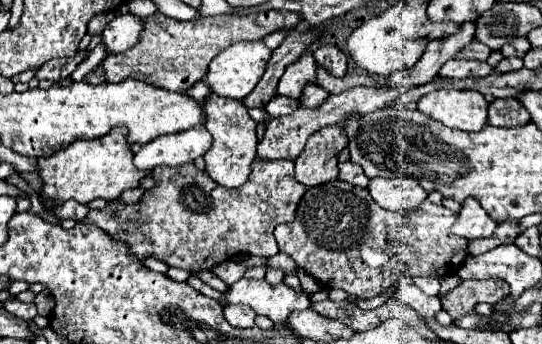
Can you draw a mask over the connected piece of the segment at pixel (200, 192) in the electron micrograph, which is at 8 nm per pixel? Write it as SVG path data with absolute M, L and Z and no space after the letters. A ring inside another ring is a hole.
M254 158L252 172L248 182L240 188L224 188L216 184L204 170L198 170L194 162L190 166L182 166L182 170L166 170L160 166L152 170L152 178L156 186L144 194L138 204L124 204L122 200L112 200L102 210L90 210L82 224L98 226L102 232L108 232L114 240L126 242L130 254L138 260L154 256L168 266L188 270L192 274L202 270L212 270L216 264L234 258L236 254L250 254L250 256L274 256L278 254L278 246L274 242L274 228L278 224L294 220L294 210L306 188L296 182L294 178L294 162L290 160L262 160Z

